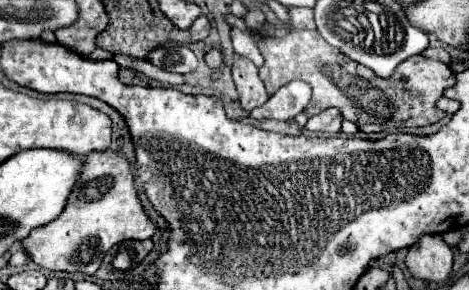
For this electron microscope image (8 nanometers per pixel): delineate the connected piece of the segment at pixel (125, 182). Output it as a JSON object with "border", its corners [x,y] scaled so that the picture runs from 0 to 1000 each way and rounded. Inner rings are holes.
{"border":[[[224,517],[194,524],[177,545],[164,641],[156,669],[147,669],[134,738],[126,738],[113,766],[66,793],[62,821],[45,828],[45,841],[79,917],[156,945],[198,945],[237,848],[262,828],[313,828],[326,807],[330,772],[313,752],[292,683],[271,545]]]}

